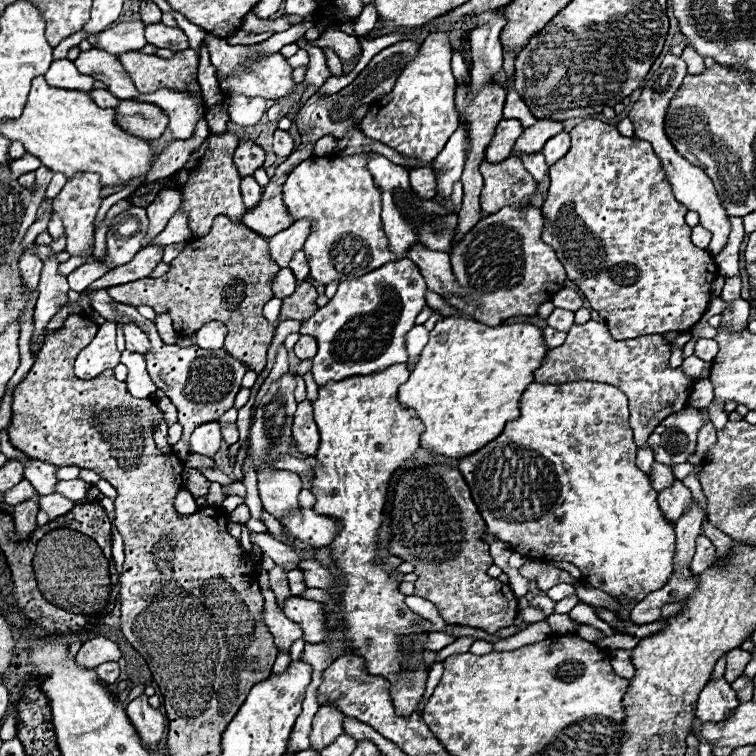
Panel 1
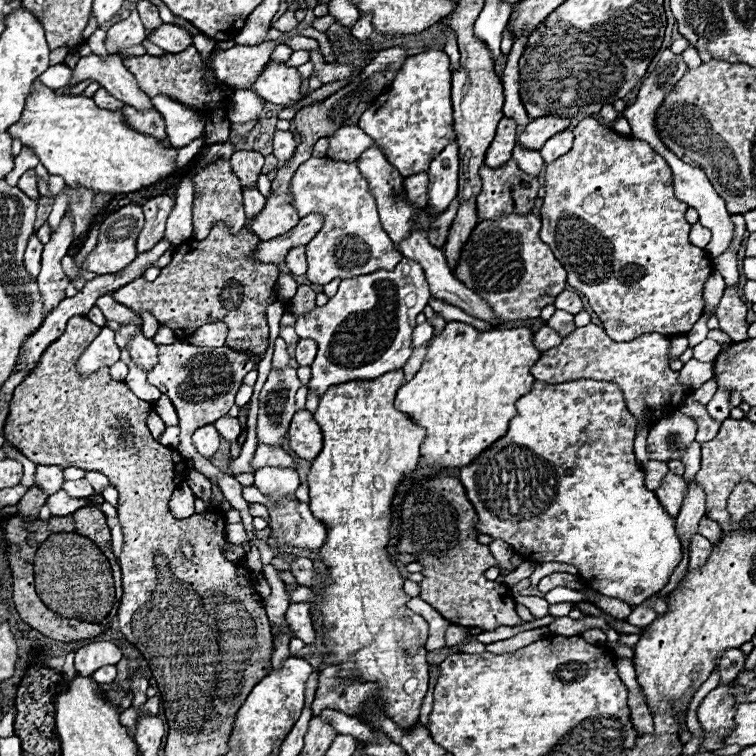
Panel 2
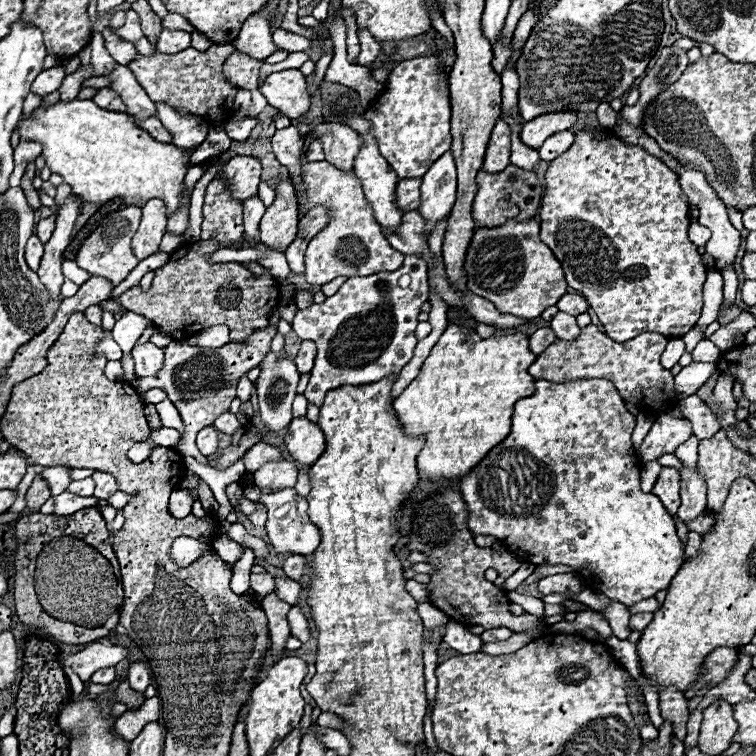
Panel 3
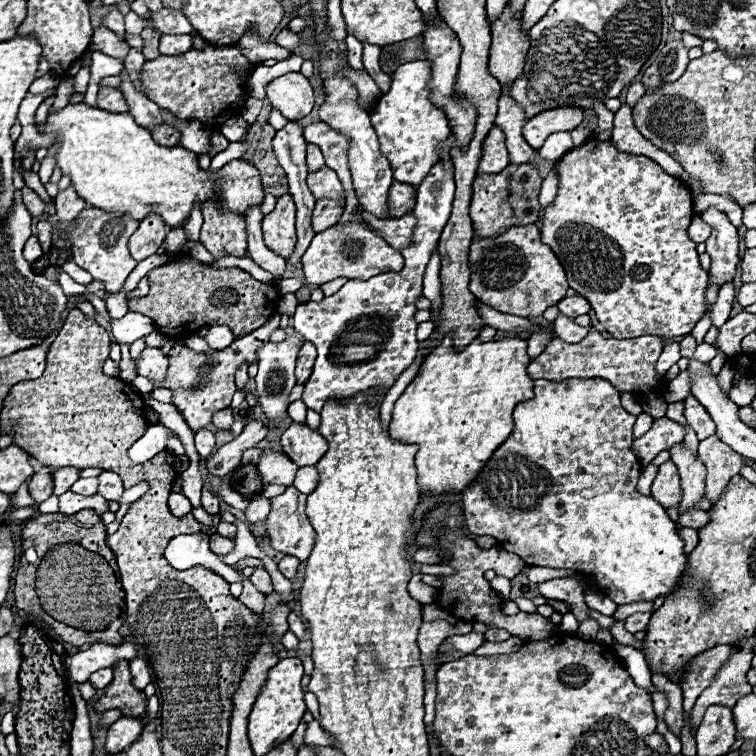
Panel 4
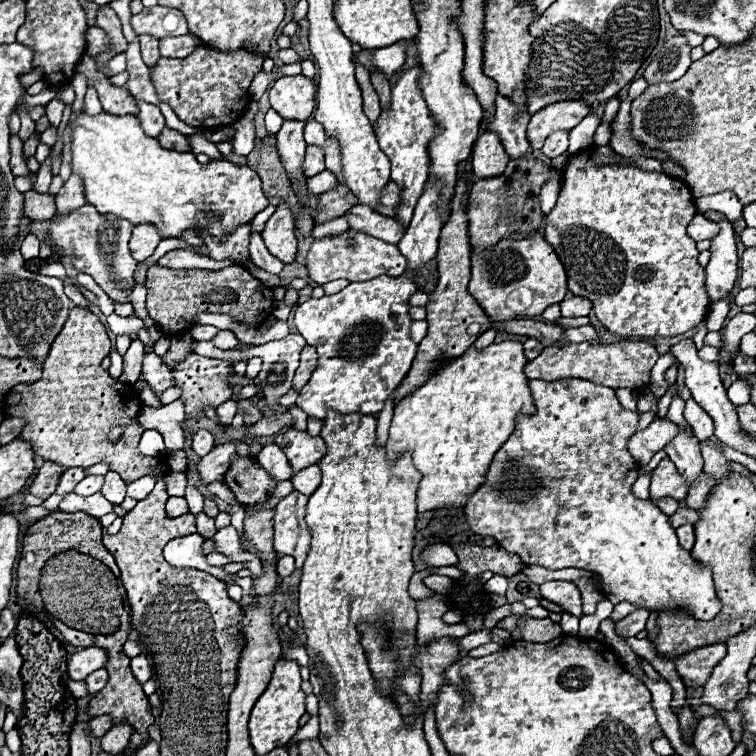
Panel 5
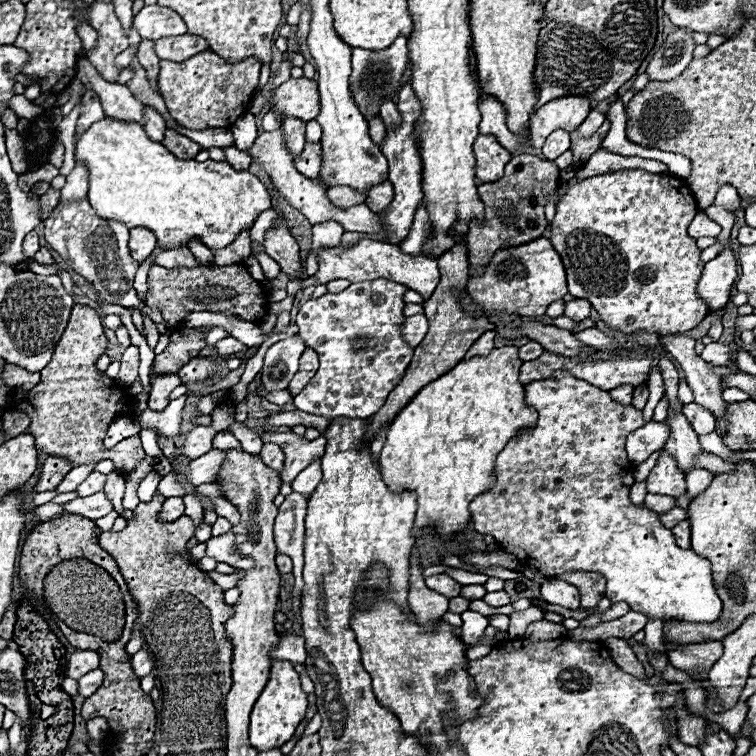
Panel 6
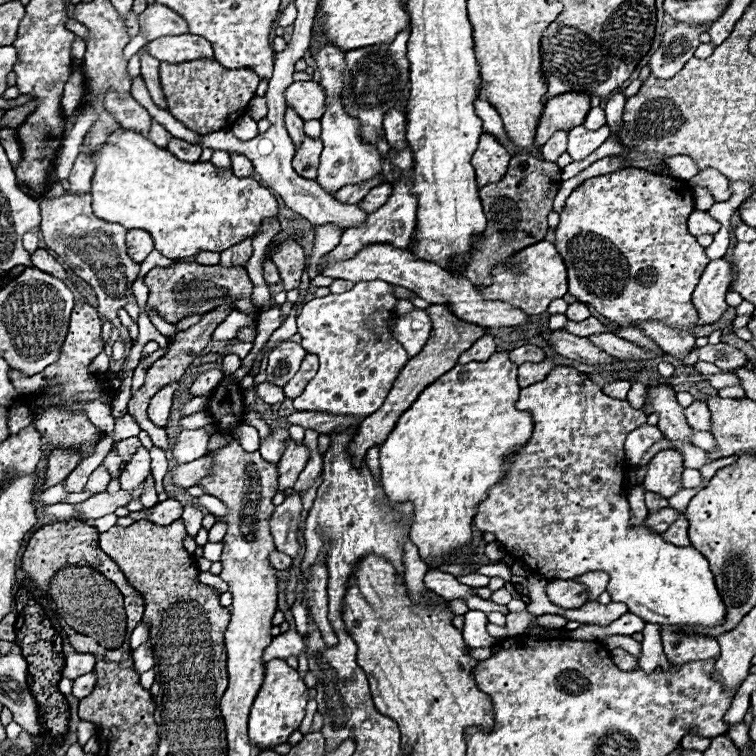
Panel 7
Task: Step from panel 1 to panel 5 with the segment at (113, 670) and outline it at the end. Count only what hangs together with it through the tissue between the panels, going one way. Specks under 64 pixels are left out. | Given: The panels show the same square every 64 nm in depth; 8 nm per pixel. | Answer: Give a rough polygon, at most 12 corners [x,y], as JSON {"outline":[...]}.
{"outline":[[108,670],[92,672],[84,682],[90,694],[100,692],[108,682]]}

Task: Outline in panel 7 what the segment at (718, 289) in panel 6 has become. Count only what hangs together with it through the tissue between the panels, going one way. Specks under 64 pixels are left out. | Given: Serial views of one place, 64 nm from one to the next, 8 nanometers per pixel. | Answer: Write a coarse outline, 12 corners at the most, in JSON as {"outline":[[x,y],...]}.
{"outline":[[712,260],[694,290],[698,326],[728,308],[732,262]]}

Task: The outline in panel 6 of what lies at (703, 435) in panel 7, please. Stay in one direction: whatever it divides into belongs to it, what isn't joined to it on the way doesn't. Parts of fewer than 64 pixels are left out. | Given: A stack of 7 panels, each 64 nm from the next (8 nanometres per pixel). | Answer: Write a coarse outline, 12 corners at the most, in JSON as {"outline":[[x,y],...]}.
{"outline":[[716,432],[702,436],[700,444],[706,452],[724,458],[736,456],[736,452],[722,444]]}

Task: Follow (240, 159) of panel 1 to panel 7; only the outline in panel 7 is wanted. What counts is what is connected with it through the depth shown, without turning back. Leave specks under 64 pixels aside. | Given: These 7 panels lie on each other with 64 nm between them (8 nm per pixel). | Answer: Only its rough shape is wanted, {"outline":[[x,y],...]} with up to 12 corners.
{"outline":[[136,130],[92,152],[94,214],[186,258],[252,238],[276,198]]}

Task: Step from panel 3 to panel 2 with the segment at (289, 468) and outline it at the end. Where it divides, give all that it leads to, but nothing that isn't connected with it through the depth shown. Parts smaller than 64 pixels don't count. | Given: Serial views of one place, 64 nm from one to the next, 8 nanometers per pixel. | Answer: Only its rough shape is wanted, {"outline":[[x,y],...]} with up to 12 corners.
{"outline":[[260,468],[254,486],[278,504],[294,496],[294,468]]}

